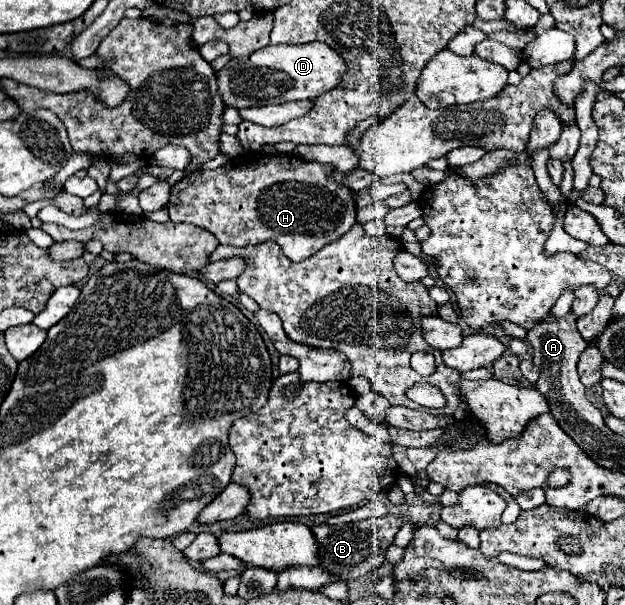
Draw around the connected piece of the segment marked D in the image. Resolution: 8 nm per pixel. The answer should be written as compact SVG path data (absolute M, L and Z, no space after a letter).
M311 42L303 46L265 46L253 52L249 58L233 58L217 74L219 94L225 106L249 108L249 106L267 106L283 104L291 100L313 100L331 88L337 88L339 80L347 72L345 60L327 44Z

